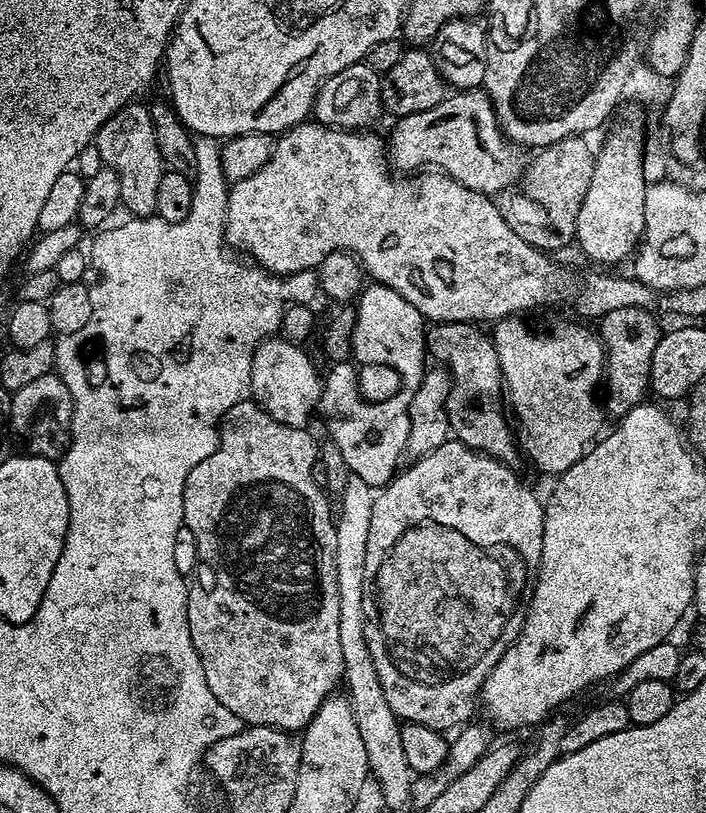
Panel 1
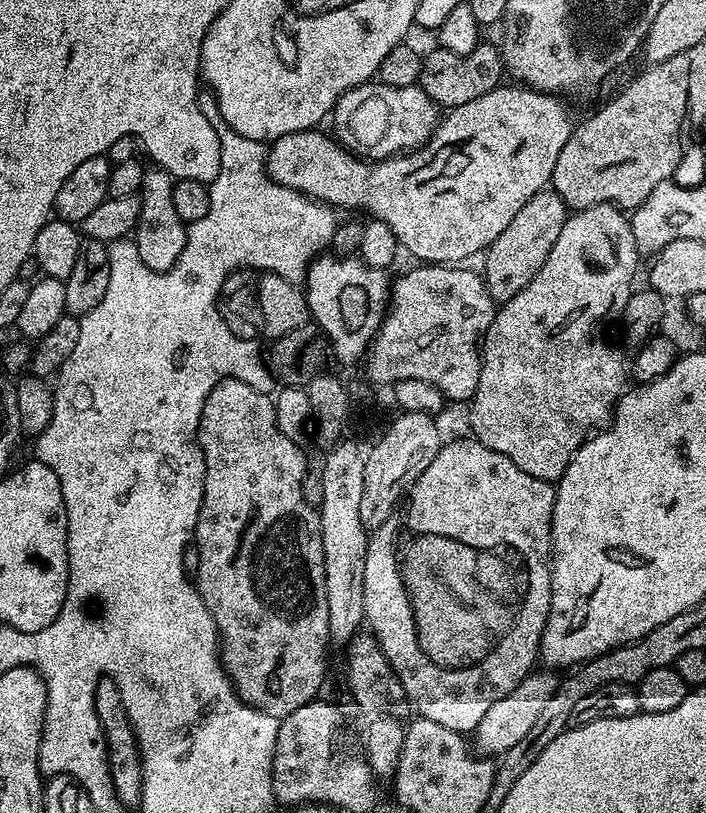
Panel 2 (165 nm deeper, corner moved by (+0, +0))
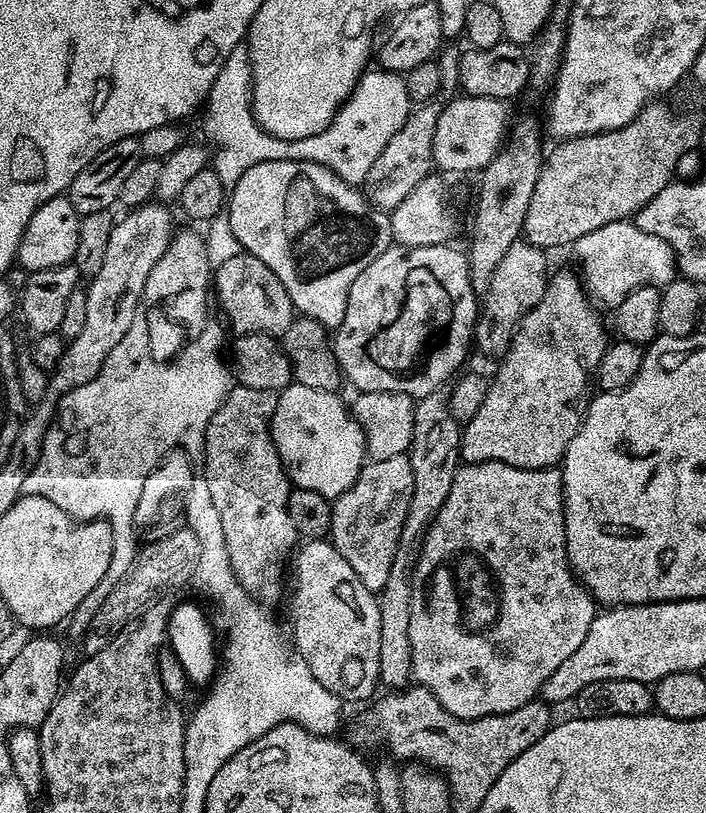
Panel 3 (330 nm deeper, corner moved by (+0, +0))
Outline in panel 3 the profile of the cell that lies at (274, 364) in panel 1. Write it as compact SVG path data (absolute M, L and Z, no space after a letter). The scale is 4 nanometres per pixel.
M295 382L281 389L277 395L275 412L270 423L272 440L283 461L285 471L295 487L314 490L333 500L347 492L366 462L367 448L364 433L351 411L342 406L336 392L318 390Z

